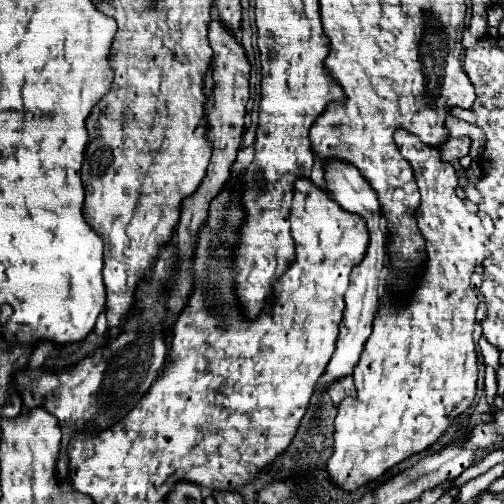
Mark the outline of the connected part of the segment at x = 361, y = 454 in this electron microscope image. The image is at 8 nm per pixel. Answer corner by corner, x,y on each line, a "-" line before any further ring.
399,129
395,133
395,143
399,145
401,149
401,155
411,163
413,171
415,171
415,181
419,185
419,193
421,193
421,205
415,213
415,219
417,219
417,225
427,241
427,267
425,271
421,273
419,277
419,283
417,287
413,289
413,297
409,299
409,303
405,307
397,307
391,303
389,297
385,297
383,301
383,307
379,309
377,313
377,319
373,323
373,333
371,337
367,339
365,343
365,349
361,353
361,359
355,367
355,373
353,373
353,379
355,379
355,387
357,387
357,397
355,399
343,399
343,405
339,407
339,413
337,413
337,419
335,419
335,443
333,443
333,455
329,457
327,461
327,473
329,473
329,481
339,485
343,491
355,491
363,485
367,485
369,481
377,481
381,475
385,475
391,467
395,467
397,463
405,461
407,457
411,455
417,455
417,453
423,453
427,451
433,443
437,443
437,439
451,427
451,423
463,415
471,405
473,405
473,399
475,399
475,389
477,389
477,377
479,377
479,367
477,367
477,349
475,349
475,341
473,341
473,323
475,323
475,311
479,307
479,297
475,295
475,291
471,289
471,275
475,271
475,265
485,257
485,245
483,241
487,239
485,233
483,233
483,227
481,227
481,221
477,215
469,213
463,205
463,199
457,197
455,189
457,189
457,175
455,175
455,169
449,165
449,163
443,163
441,161
441,153
439,149
431,149
431,147
425,147
421,143
417,143
417,137

